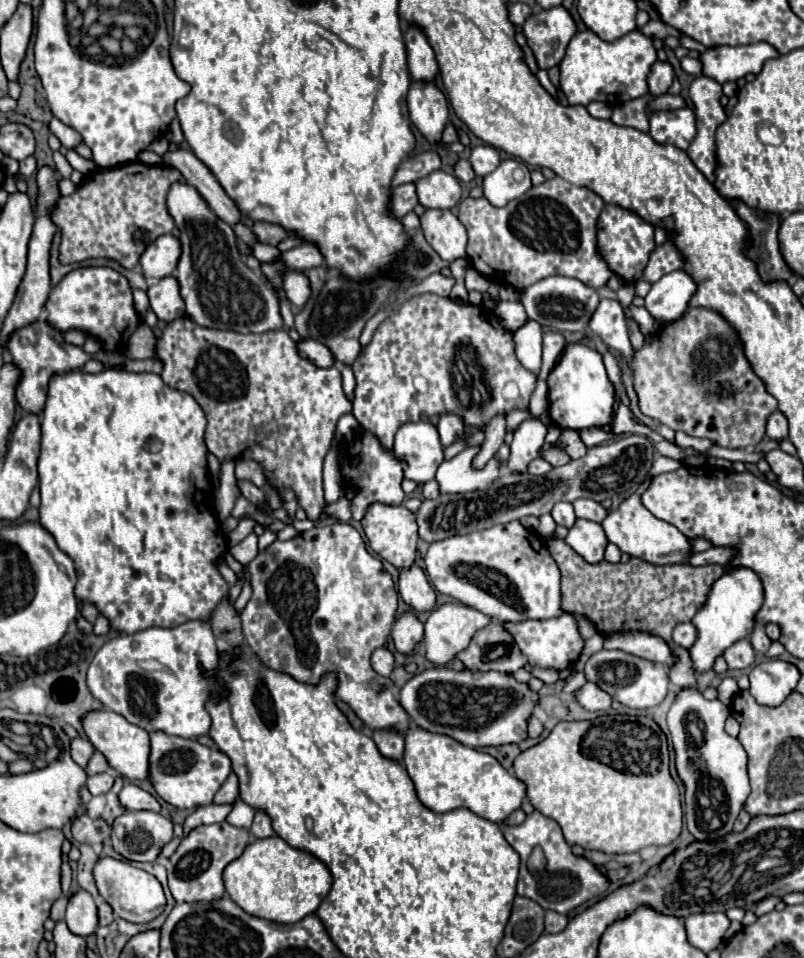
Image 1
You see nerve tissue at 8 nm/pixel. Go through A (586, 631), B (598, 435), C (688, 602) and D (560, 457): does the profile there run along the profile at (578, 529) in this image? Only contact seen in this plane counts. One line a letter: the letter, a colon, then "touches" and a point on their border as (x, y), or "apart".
A: apart
B: apart
C: touches (581, 555)
D: apart

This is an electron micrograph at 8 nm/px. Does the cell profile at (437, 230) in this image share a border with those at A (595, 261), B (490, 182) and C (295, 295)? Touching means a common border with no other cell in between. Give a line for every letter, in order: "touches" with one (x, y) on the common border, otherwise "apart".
A: touches (466, 234)
B: apart
C: apart

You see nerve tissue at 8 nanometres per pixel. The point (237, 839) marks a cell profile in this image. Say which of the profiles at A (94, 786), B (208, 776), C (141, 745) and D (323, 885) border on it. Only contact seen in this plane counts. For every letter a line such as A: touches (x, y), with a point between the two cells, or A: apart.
A: apart
B: apart
C: apart
D: touches (229, 863)

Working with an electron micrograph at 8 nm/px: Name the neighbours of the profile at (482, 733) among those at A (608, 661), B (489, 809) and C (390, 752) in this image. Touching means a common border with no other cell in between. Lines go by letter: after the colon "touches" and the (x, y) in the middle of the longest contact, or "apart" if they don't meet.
A: apart
B: touches (447, 735)
C: apart

